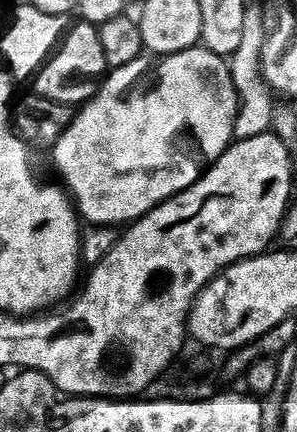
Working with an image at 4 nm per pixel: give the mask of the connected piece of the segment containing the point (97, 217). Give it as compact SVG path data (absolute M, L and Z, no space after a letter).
M202 47L182 49L176 53L165 53L154 58L155 62L150 65L142 56L133 59L124 65L116 65L98 82L95 93L78 106L77 112L72 116L69 127L50 146L51 161L59 172L58 180L67 190L75 207L76 214L88 226L110 225L123 227L128 223L143 217L155 205L160 205L165 199L169 199L174 193L180 193L185 187L189 187L203 172L205 166L215 161L227 148L233 137L233 123L235 122L235 84L231 81L231 71L228 62L220 54L209 51Z

